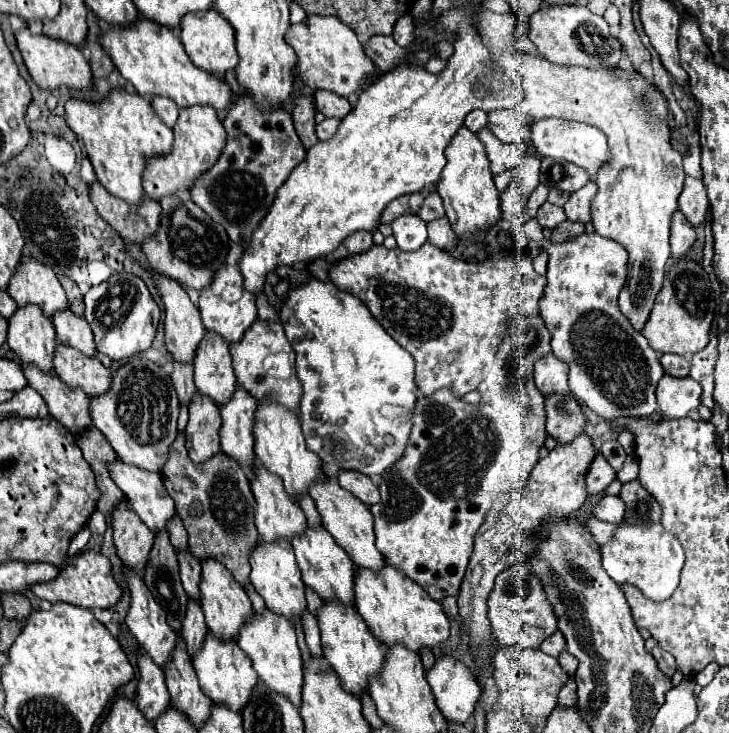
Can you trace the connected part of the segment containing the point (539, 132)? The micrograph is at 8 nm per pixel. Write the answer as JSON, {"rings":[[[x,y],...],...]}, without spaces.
{"rings":[[[561,118],[537,120],[531,126],[531,144],[543,158],[555,158],[555,160],[571,162],[579,168],[585,168],[591,180],[595,178],[595,172],[605,164],[605,160],[609,160],[607,138],[603,136],[603,132],[581,122],[571,122],[571,120],[561,120]]]}

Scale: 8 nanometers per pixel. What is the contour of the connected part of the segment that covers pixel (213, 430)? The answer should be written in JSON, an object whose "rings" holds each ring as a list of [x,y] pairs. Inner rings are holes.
{"rings":[[[195,392],[187,408],[189,408],[189,422],[185,428],[185,436],[187,436],[189,458],[193,462],[209,460],[221,450],[219,446],[219,428],[221,428],[219,406],[211,398]]]}

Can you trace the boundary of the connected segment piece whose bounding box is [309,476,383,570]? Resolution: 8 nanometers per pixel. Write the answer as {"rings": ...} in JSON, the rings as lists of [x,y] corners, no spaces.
{"rings":[[[327,476],[327,484],[315,484],[317,488],[311,488],[309,496],[313,498],[323,526],[331,532],[331,536],[337,540],[337,544],[351,556],[355,566],[365,566],[379,570],[383,566],[383,556],[375,548],[375,534],[373,534],[373,516],[369,512],[369,506],[363,504],[357,496],[343,490],[335,476]]]}

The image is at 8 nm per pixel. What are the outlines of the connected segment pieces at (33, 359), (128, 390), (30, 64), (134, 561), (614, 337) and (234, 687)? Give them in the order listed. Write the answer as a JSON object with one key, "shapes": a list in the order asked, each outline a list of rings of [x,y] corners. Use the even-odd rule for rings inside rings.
{"shapes":[[[[27,304],[27,308],[15,310],[15,316],[11,316],[11,320],[9,320],[7,344],[23,360],[23,364],[37,364],[43,372],[53,372],[53,350],[57,346],[55,328],[53,328],[51,320],[47,320],[43,316],[41,308]]],[[[131,356],[131,360],[121,362],[111,378],[111,388],[105,394],[89,398],[93,426],[103,432],[121,460],[143,470],[161,472],[159,468],[163,468],[169,446],[177,436],[179,416],[179,400],[171,382],[171,364],[159,366],[145,356]]],[[[29,28],[15,32],[17,46],[23,54],[23,62],[35,80],[35,84],[43,90],[55,88],[75,88],[75,90],[91,90],[91,66],[83,52],[73,44],[65,44],[65,40],[51,40],[51,36],[35,36]]],[[[121,500],[119,506],[115,506],[111,518],[117,556],[125,566],[133,568],[137,574],[143,574],[155,534],[127,506],[127,500]]],[[[581,234],[563,244],[543,242],[549,262],[547,262],[547,286],[539,300],[539,314],[551,332],[551,350],[557,358],[565,360],[569,366],[569,388],[571,394],[591,408],[601,418],[641,418],[657,410],[655,386],[665,374],[659,364],[659,354],[647,344],[643,334],[637,334],[633,326],[625,320],[617,306],[617,296],[627,278],[627,252],[621,244],[605,240],[603,236]]],[[[207,632],[201,650],[191,658],[193,668],[197,672],[199,684],[203,692],[215,702],[215,704],[225,704],[233,712],[241,712],[241,708],[249,702],[253,686],[257,684],[257,674],[253,670],[253,664],[249,656],[237,646],[237,644],[219,644],[211,632]]]]}

